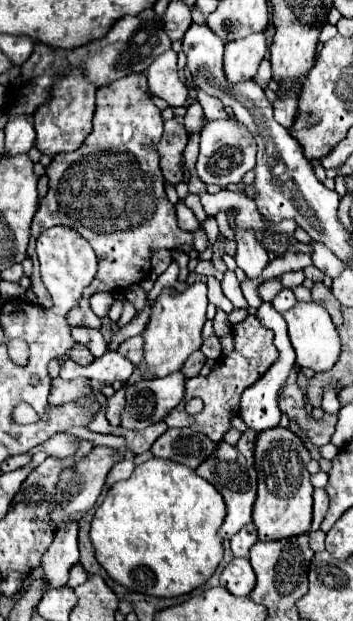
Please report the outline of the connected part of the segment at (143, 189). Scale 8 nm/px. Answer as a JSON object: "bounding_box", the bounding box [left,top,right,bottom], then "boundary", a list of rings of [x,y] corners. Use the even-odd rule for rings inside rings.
{"bounding_box":[27,75,193,329],"boundary":[[[129,75],[97,91],[93,131],[77,151],[53,155],[45,169],[49,191],[33,217],[27,251],[33,265],[39,265],[35,241],[41,231],[53,225],[75,227],[91,243],[99,261],[97,275],[85,287],[83,299],[67,313],[71,327],[87,325],[99,329],[101,321],[91,311],[89,297],[97,291],[125,291],[147,277],[151,271],[151,249],[179,249],[183,243],[193,243],[191,233],[177,227],[175,207],[165,195],[159,155],[153,147],[161,135],[163,119],[149,93],[147,75]]]}

